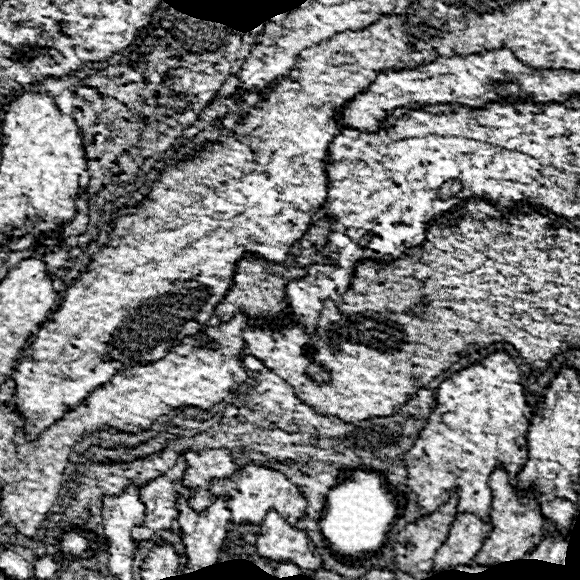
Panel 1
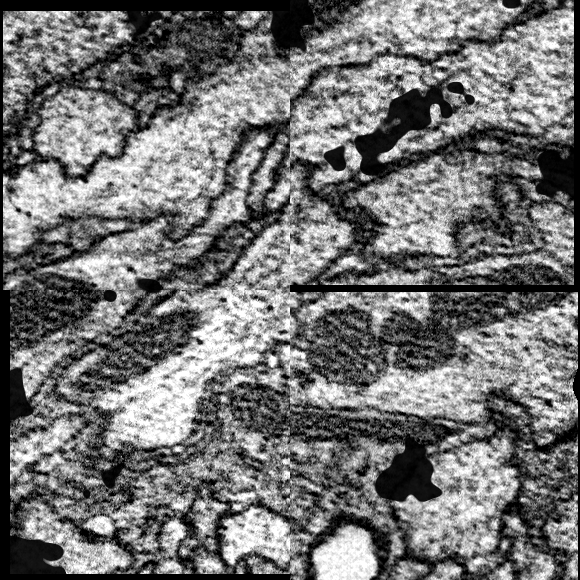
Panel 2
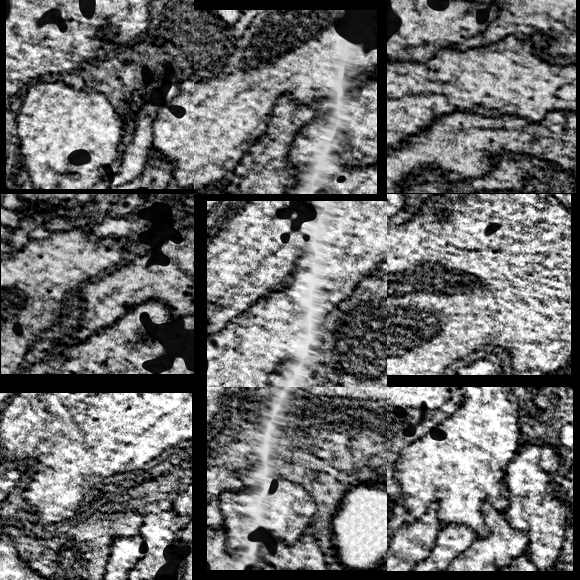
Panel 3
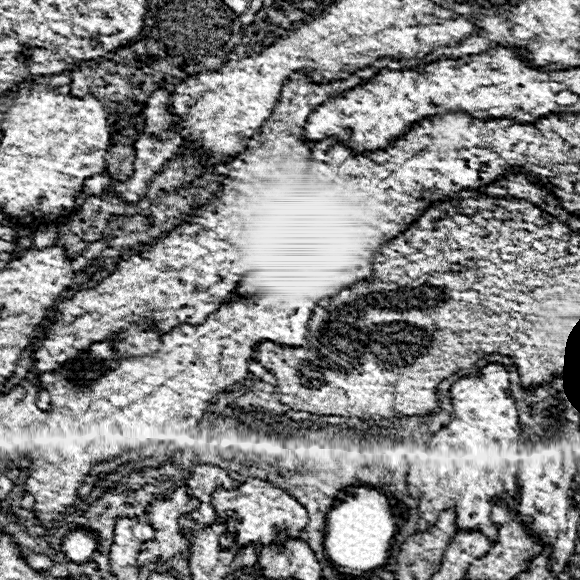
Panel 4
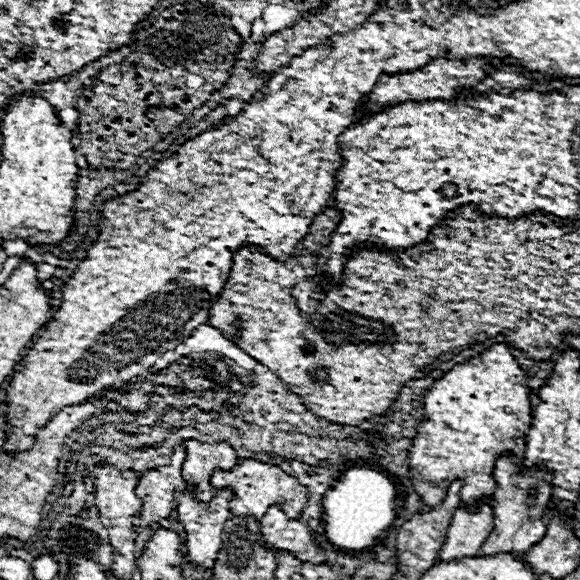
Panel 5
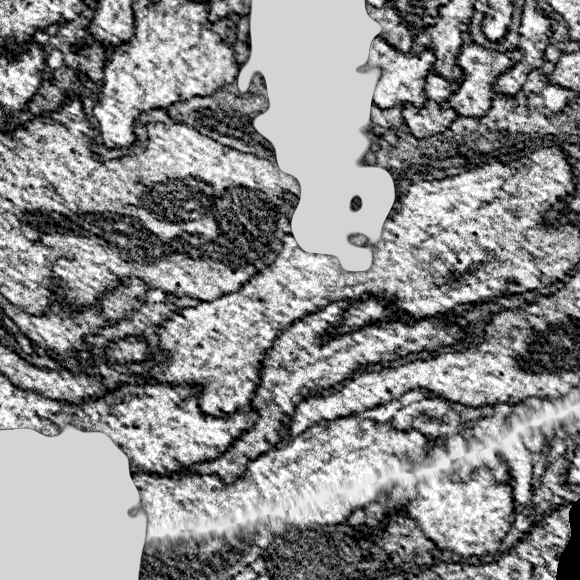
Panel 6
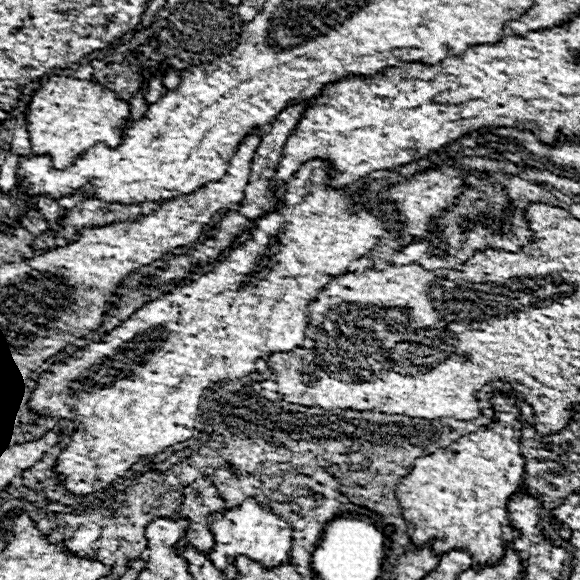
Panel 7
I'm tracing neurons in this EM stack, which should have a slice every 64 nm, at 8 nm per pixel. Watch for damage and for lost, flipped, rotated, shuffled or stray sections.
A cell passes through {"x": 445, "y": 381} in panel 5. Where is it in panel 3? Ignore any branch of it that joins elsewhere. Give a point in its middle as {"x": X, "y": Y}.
{"x": 460, "y": 462}

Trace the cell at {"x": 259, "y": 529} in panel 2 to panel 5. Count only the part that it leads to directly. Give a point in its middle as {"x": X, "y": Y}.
{"x": 256, "y": 484}

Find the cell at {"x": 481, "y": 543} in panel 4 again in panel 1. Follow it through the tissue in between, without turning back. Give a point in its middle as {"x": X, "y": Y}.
{"x": 467, "y": 536}

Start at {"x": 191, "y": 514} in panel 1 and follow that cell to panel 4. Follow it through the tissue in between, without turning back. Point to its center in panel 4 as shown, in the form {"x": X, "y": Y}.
{"x": 209, "y": 562}

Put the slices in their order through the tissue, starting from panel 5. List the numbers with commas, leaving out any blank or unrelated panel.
5, 1, 4, 3, 6, 7, 2

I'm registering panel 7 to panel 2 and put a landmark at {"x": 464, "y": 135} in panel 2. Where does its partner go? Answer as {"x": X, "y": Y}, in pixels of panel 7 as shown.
{"x": 471, "y": 141}

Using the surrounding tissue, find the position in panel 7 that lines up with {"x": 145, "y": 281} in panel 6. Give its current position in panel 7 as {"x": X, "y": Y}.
{"x": 427, "y": 261}

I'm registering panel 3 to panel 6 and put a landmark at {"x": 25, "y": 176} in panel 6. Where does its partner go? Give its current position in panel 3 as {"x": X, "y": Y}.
{"x": 563, "y": 312}

